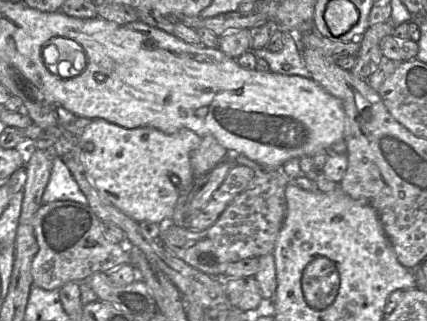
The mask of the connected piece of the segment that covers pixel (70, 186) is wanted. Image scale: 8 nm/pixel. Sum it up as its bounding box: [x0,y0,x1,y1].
[42,156,89,205]

